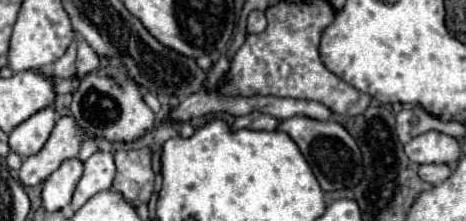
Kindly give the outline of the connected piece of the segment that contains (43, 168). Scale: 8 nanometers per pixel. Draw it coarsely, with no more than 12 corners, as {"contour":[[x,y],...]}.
{"contour":[[60,117],[46,145],[22,159],[18,179],[34,187],[80,151],[84,135]]}

